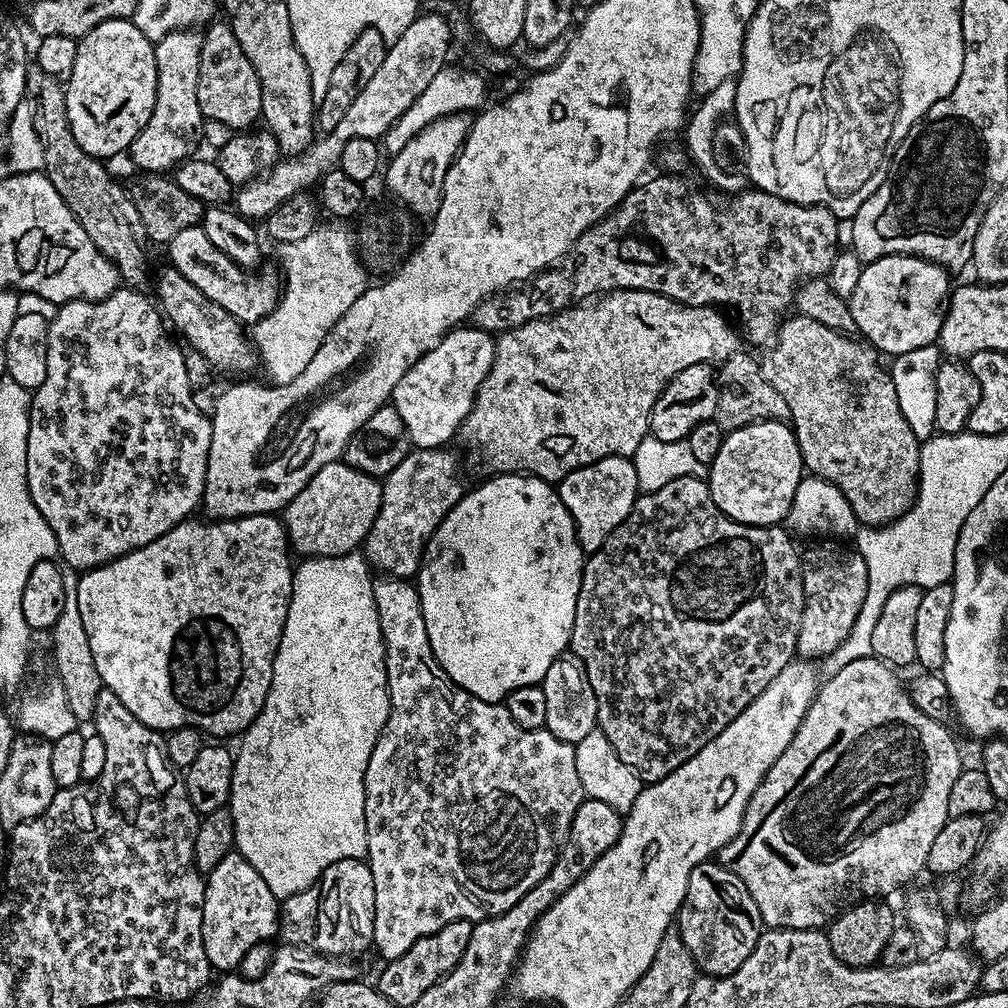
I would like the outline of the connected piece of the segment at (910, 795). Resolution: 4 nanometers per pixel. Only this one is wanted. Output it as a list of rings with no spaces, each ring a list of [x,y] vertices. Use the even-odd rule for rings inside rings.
[[[875,656],[858,658],[858,662],[850,662],[834,678],[823,681],[816,689],[816,696],[806,710],[790,746],[782,750],[782,754],[770,770],[762,778],[758,790],[750,798],[744,811],[742,826],[738,834],[718,853],[718,862],[723,868],[729,868],[735,876],[742,878],[746,890],[754,898],[754,906],[758,906],[758,914],[765,929],[770,928],[815,928],[823,929],[840,915],[845,905],[854,905],[864,900],[874,900],[887,897],[887,892],[895,890],[899,884],[912,880],[921,871],[927,869],[927,855],[934,838],[948,821],[947,802],[950,788],[962,771],[960,764],[960,748],[951,736],[949,725],[934,722],[934,718],[926,718],[918,706],[914,706],[905,681],[899,680],[892,665],[885,664]]]

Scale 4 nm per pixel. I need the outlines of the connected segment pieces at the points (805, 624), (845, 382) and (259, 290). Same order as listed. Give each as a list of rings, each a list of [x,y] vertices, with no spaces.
[[[834,542],[819,544],[822,545],[805,551],[801,557],[804,602],[802,622],[796,636],[796,651],[801,659],[820,660],[838,648],[862,608],[869,585],[866,562],[859,552],[840,548]]]
[[[792,314],[776,329],[776,348],[767,349],[769,352],[760,360],[760,369],[766,382],[770,382],[770,386],[786,398],[786,406],[790,406],[790,427],[796,433],[805,469],[838,486],[852,503],[861,525],[879,526],[898,519],[916,501],[921,441],[916,439],[898,408],[891,374],[884,364],[880,365],[881,357],[876,349],[852,339],[856,338],[830,330],[830,326],[814,322],[814,318]]]
[[[203,227],[186,228],[174,234],[174,238],[166,246],[166,252],[172,259],[169,260],[171,267],[190,278],[190,282],[194,282],[194,286],[202,290],[207,298],[228,310],[245,326],[255,326],[259,320],[266,318],[266,314],[270,314],[280,300],[282,280],[275,271],[249,274],[245,269],[239,268],[218,250],[218,246],[210,242],[210,238],[206,238]]]

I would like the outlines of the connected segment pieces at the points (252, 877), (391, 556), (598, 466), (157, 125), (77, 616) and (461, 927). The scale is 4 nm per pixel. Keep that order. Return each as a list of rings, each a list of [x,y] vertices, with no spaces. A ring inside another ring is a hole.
[[[228,852],[226,858],[222,858],[222,862],[218,862],[218,866],[207,873],[202,906],[202,946],[206,950],[206,958],[217,973],[228,974],[239,969],[236,967],[247,958],[251,948],[277,935],[279,922],[280,904],[277,896],[272,893],[270,886],[266,886],[266,882],[262,882],[262,874],[258,874],[258,870],[254,870],[254,866],[250,866],[250,862],[246,862],[239,852]]]
[[[447,447],[416,448],[409,451],[408,456],[402,458],[402,462],[398,462],[398,466],[394,466],[394,470],[390,470],[388,476],[383,477],[378,518],[374,518],[374,526],[370,526],[368,536],[362,545],[364,559],[377,573],[401,578],[415,577],[420,571],[420,562],[424,558],[424,547],[427,546],[428,539],[446,518],[448,511],[464,497],[466,485],[460,477],[460,460],[448,451]]]
[[[607,456],[590,466],[582,466],[558,481],[558,491],[576,527],[580,548],[586,554],[597,552],[610,534],[630,514],[637,495],[638,474],[626,456]]]
[[[196,30],[168,32],[155,41],[158,86],[154,110],[150,114],[150,122],[142,126],[138,138],[134,138],[127,150],[127,155],[132,156],[140,172],[171,173],[195,153],[192,151],[196,143],[201,143],[205,119],[198,106],[198,66],[203,41],[203,35]]]
[[[65,563],[60,568],[62,582],[65,583],[65,605],[62,606],[62,615],[58,618],[58,622],[50,629],[52,656],[58,674],[56,678],[66,694],[67,703],[76,719],[80,722],[88,722],[92,719],[94,706],[97,704],[97,694],[103,688],[103,684],[97,667],[94,666],[94,656],[91,653],[89,638],[86,636],[82,614],[78,609],[79,571]]]
[[[459,920],[442,926],[442,930],[426,938],[418,938],[418,942],[414,942],[414,946],[410,946],[410,950],[406,950],[402,958],[387,961],[383,965],[384,969],[380,972],[378,982],[380,993],[397,1006],[408,1006],[418,1002],[418,998],[422,998],[422,994],[426,994],[426,990],[430,990],[434,982],[441,980],[447,972],[454,970],[454,966],[458,966],[462,954],[466,954],[467,944],[470,943],[472,926],[473,921]]]

